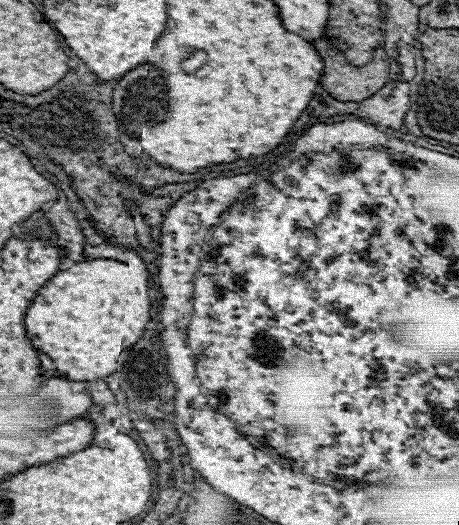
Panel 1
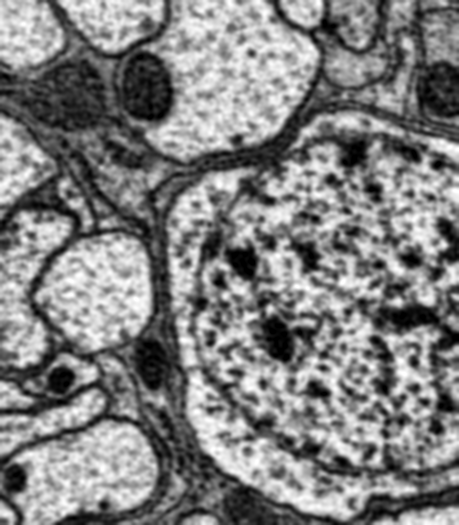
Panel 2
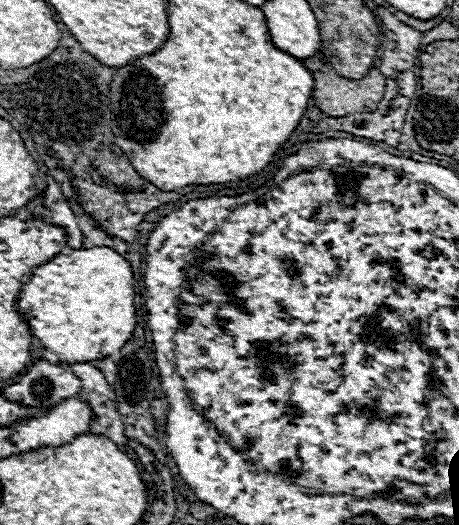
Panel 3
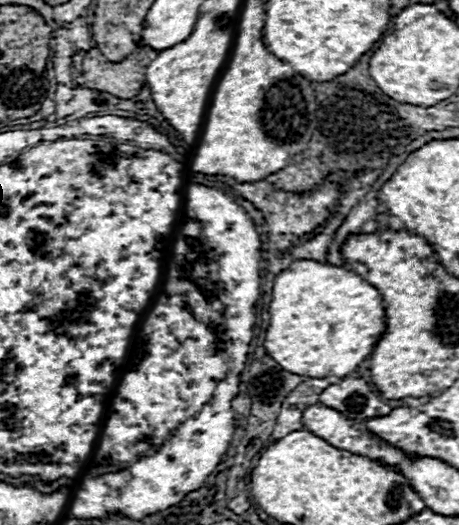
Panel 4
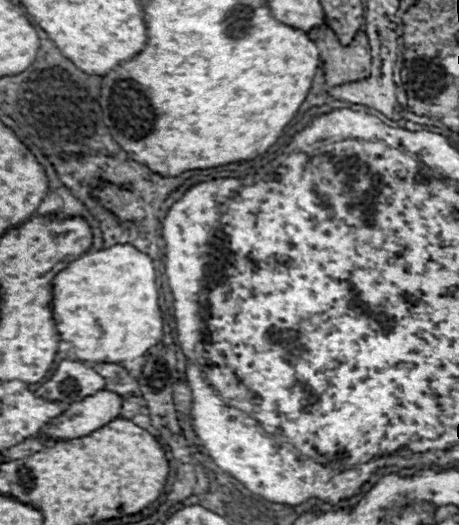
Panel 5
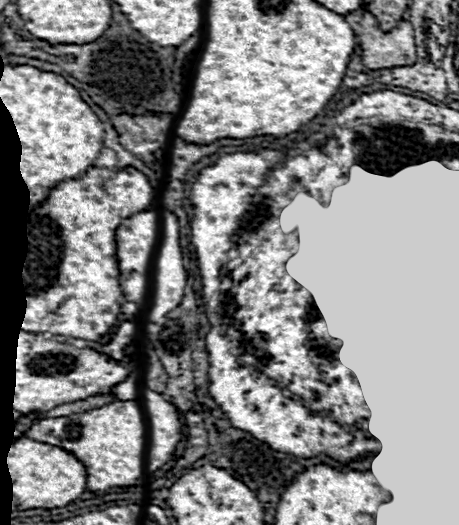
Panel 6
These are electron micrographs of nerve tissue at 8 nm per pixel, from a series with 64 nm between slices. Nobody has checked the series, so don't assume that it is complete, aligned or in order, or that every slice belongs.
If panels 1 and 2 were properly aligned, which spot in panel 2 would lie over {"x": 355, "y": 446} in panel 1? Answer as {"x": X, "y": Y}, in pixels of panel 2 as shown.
{"x": 361, "y": 432}

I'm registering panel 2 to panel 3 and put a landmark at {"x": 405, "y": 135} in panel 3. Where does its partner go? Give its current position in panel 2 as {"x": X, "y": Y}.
{"x": 413, "y": 107}

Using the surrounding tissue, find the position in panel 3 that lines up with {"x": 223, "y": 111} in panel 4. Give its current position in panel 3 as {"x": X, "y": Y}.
{"x": 198, "y": 116}

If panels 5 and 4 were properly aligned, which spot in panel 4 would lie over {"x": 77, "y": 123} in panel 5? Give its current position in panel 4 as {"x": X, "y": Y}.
{"x": 341, "y": 135}

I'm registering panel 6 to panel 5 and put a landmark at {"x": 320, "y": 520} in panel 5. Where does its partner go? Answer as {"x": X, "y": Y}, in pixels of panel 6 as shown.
{"x": 330, "y": 483}

